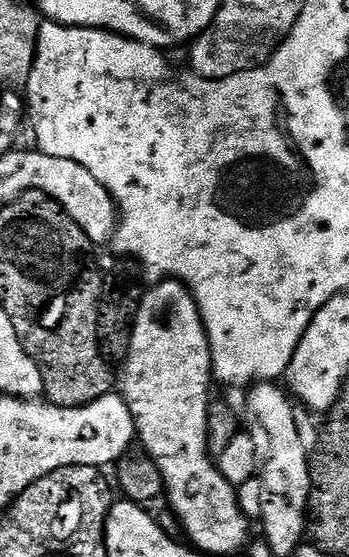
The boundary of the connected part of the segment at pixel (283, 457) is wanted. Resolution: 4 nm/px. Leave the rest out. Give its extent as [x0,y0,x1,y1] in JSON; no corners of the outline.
[244,381,311,504]

